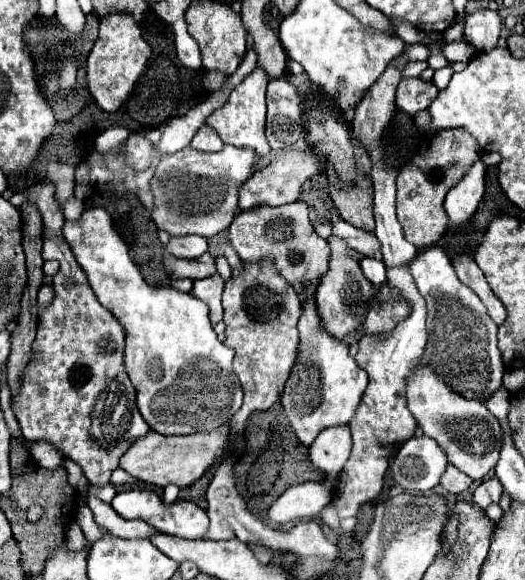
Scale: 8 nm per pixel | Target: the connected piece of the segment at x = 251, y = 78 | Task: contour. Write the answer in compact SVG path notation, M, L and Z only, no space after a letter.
M257 66L241 84L237 84L229 96L229 100L225 102L225 106L221 106L219 110L215 110L209 118L207 124L211 128L217 130L217 134L221 136L221 140L225 144L235 144L235 146L247 146L247 148L255 148L255 152L259 156L267 156L271 152L267 138L265 138L265 90L267 90L269 78L267 72Z

